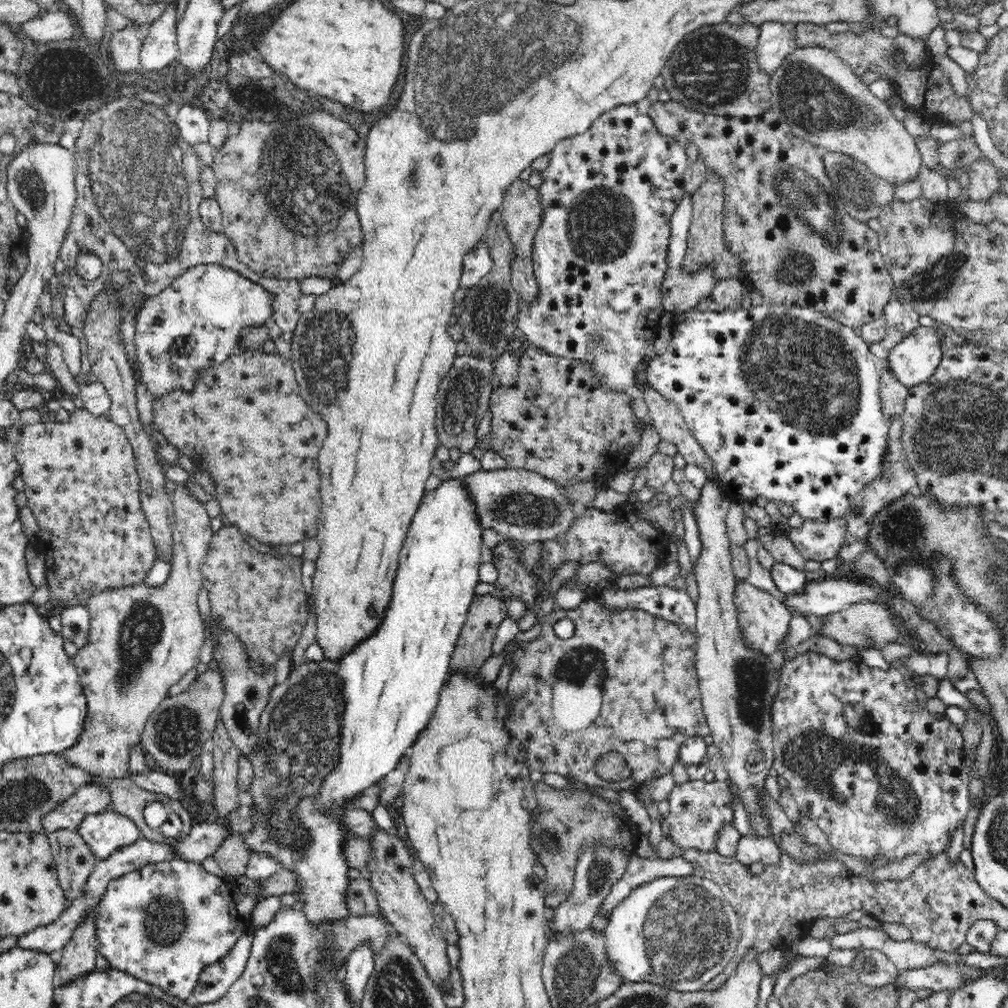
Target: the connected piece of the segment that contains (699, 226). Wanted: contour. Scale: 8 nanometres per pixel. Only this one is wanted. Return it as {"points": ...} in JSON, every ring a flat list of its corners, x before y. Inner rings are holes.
{"points":[[709,171,706,180,698,190,695,190,691,199,691,222,687,234,687,250,681,266,682,272,692,274,692,272,709,268,714,279,740,279,740,258,730,254,730,251,727,250,726,239,724,239,723,218,725,214,721,180]]}

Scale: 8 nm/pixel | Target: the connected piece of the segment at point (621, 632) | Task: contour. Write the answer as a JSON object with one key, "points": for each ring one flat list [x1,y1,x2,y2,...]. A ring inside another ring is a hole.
{"points":[[591,597,588,600,584,599,576,608,570,610,555,609,548,614,540,636,532,642,524,643,519,649,513,652,513,657,511,658,512,672,510,672,510,680,506,692,510,704,506,704,508,705,508,716,506,716,506,720,504,720,504,726,508,729,510,735,518,740,524,749,526,749,527,762,534,770,538,770,538,772,542,773,556,772,556,774,561,774,567,778,583,782,589,787,604,787,616,791,629,790,632,786,641,784,641,782,647,781,652,777,670,773,672,764,678,760,680,747,686,739,697,736,707,737,710,735,710,729,707,727,706,717,702,712,702,701,699,696,698,677,695,667,697,642,698,637,694,632,684,626,679,626,677,623,670,623,660,617,653,617,649,612,639,609,615,609,614,612,610,614,610,612,606,612,606,610,600,610,598,603,592,601],[563,619,571,620,575,627,573,636,568,640,561,640,553,630,550,630,558,621],[566,679,575,684,598,686,598,688,602,689,603,698,602,704,600,704,601,712,593,720,592,725,581,731,565,731,562,727,558,726,558,723,556,723,552,716,551,689,566,688],[610,750,615,750,618,754,622,754,626,764,630,767,631,774,625,780,604,780,594,771,594,766,596,766,598,758,602,757,604,753,610,752]]}

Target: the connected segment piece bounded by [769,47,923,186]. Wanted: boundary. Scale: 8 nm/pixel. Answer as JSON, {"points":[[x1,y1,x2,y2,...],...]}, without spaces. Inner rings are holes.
{"points":[[798,47,772,74,769,80,772,93,772,110,791,126,795,136,811,142,822,152,834,151,846,154,865,164,876,176,890,181,893,186,900,182,919,178,921,163,917,141,906,131,903,122,897,120,886,101,878,99,868,85,860,81,848,66,832,50,824,47]]}

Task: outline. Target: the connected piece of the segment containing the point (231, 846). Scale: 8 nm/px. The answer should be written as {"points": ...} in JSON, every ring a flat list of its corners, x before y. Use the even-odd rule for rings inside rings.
{"points":[[234,831,232,836,226,836,226,840,220,844,220,848,213,854,213,858,218,863,226,875,231,876,231,880,240,876,245,876,250,852,243,845,244,834,237,834]]}

